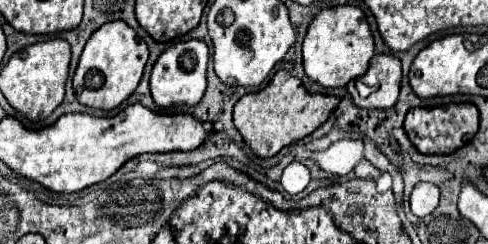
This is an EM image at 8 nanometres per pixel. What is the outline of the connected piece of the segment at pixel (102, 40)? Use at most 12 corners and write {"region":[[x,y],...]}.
{"region":[[122,20],[94,32],[74,92],[112,110],[136,90],[148,46]]}

